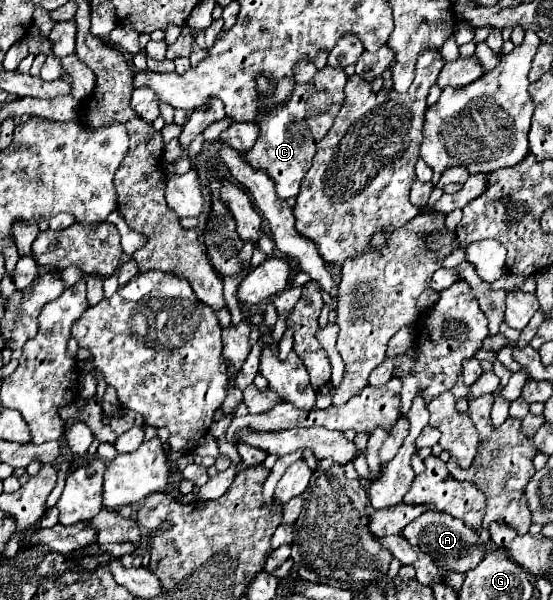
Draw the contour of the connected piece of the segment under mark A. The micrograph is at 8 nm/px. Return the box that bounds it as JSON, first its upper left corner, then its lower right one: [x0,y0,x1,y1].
[401,511,489,573]

